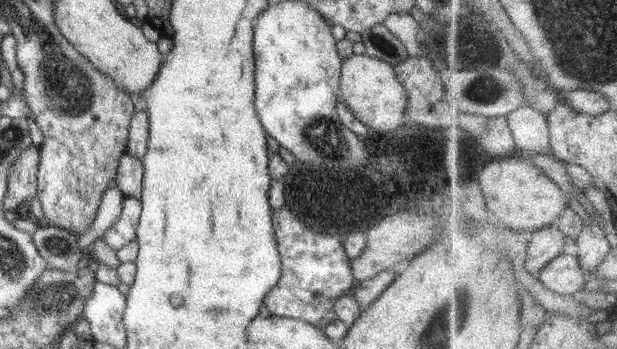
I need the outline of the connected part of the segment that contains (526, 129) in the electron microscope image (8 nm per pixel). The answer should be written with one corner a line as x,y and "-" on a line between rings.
527,104
511,114
508,120
522,154
553,153
548,114
535,110

